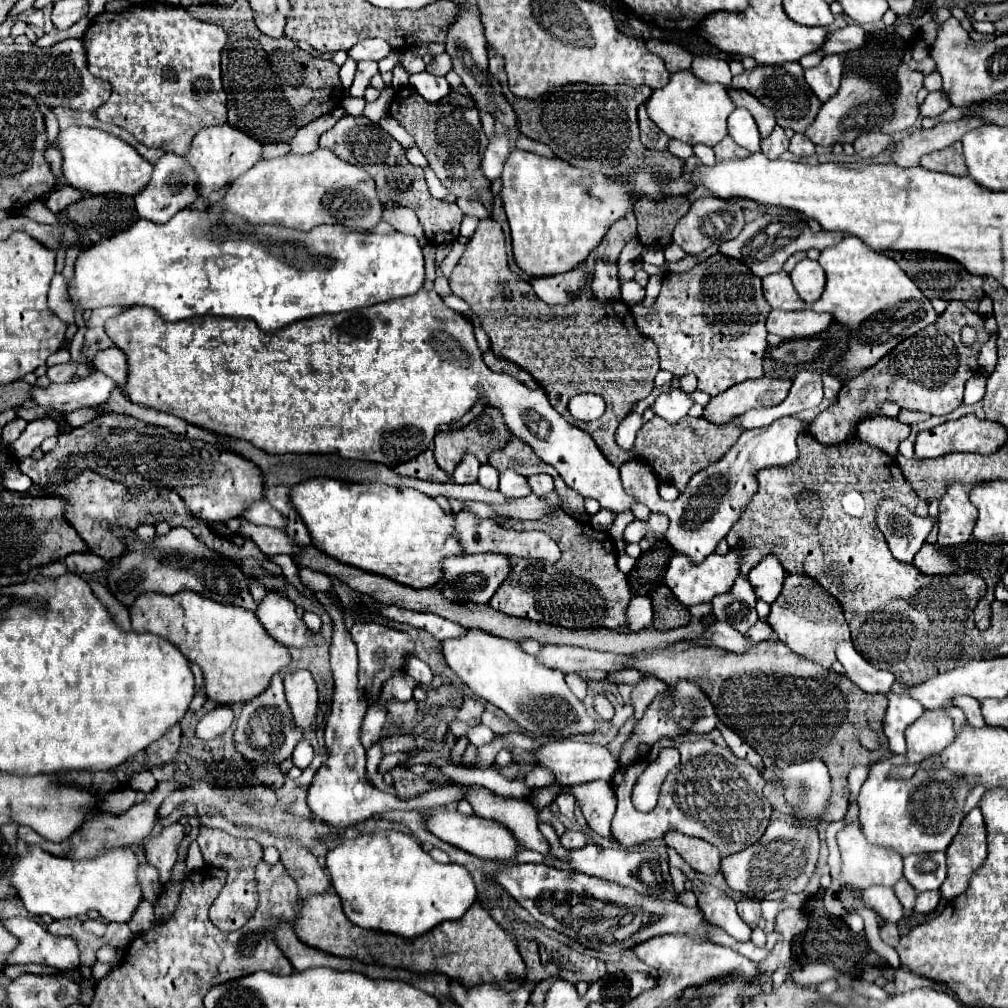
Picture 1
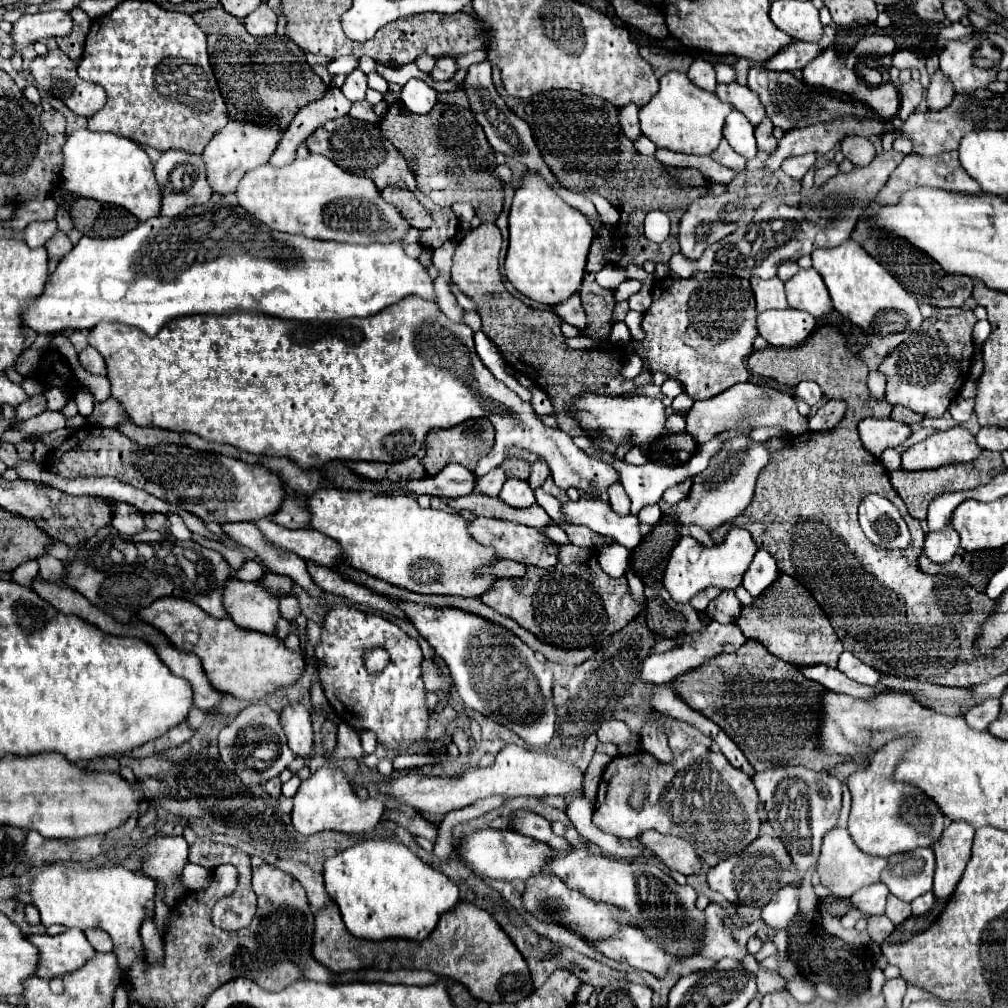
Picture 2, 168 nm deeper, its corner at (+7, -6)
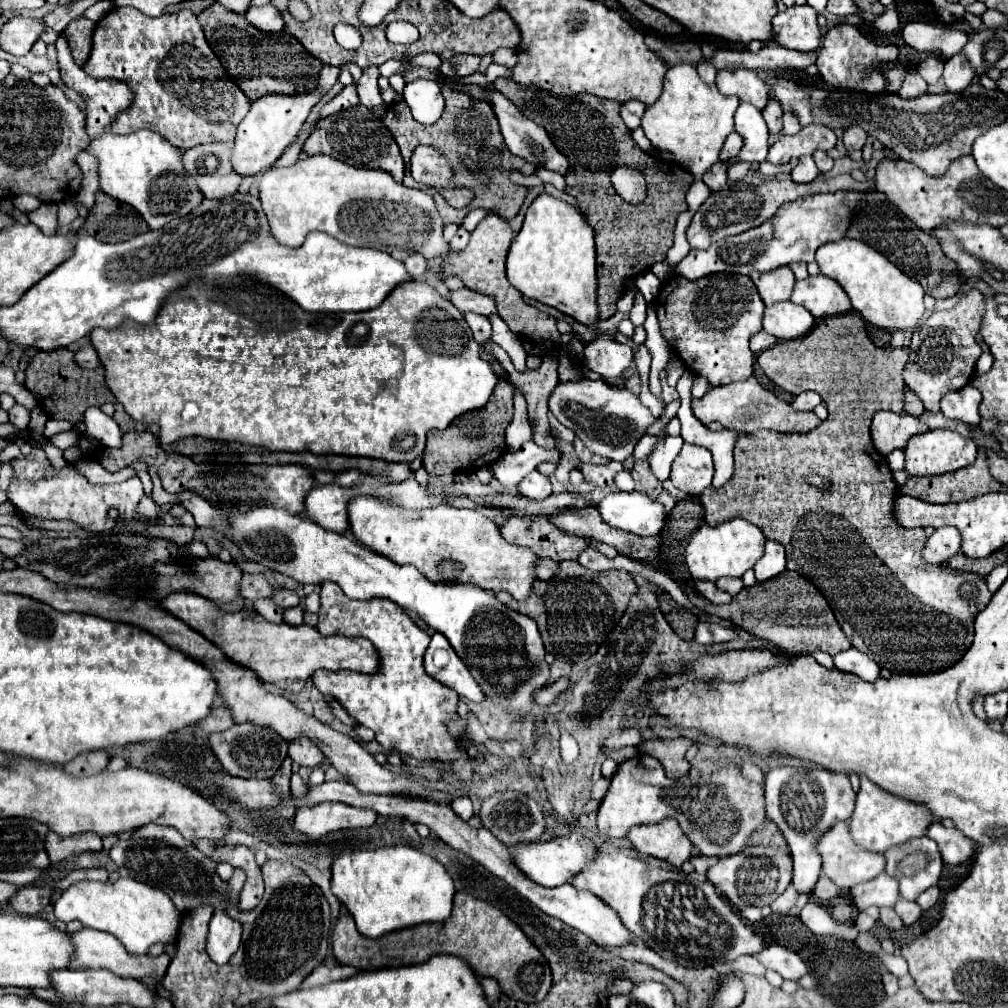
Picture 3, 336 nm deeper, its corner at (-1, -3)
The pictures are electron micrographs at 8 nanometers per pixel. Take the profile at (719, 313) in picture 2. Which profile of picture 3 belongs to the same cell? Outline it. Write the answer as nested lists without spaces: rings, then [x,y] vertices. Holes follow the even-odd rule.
[[[722,272],[700,280],[686,280],[674,274],[662,282],[652,308],[656,310],[664,340],[690,374],[704,376],[712,388],[752,376],[754,354],[748,342],[762,330],[764,302],[750,276]]]

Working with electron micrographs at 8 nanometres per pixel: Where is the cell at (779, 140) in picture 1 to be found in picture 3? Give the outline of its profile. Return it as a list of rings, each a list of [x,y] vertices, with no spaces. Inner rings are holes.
[[[776,100],[768,102],[768,106],[762,110],[762,116],[768,124],[770,134],[780,134],[780,130],[782,130],[782,110],[780,110],[780,104]]]

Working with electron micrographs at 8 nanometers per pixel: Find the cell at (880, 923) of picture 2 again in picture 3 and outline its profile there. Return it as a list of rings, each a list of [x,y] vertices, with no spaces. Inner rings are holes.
[[[882,908],[880,910],[880,924],[888,930],[900,930],[902,928],[902,920],[896,916],[894,910],[890,908]]]

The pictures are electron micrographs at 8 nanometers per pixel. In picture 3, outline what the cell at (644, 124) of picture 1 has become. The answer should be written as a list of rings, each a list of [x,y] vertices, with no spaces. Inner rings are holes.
[[[632,100],[632,102],[622,104],[620,116],[622,116],[624,124],[626,124],[630,130],[636,130],[636,128],[640,126],[640,120],[642,120],[642,116],[644,116],[644,110],[646,110],[646,104],[644,104],[644,102]]]

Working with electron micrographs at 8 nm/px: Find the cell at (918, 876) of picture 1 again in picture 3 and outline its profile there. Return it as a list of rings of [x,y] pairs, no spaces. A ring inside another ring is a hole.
[[[928,836],[908,840],[896,848],[888,848],[886,874],[900,882],[900,894],[916,900],[924,890],[936,886],[942,874],[942,856],[934,840]]]

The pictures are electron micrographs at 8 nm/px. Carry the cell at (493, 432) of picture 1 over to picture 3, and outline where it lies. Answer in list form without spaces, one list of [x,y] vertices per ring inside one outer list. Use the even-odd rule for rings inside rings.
[[[500,380],[488,406],[458,416],[446,430],[428,432],[428,442],[424,450],[426,472],[432,476],[450,476],[470,468],[478,470],[484,466],[492,466],[506,452],[504,432],[506,432],[506,426],[512,422],[512,414],[514,414],[512,386],[510,382]]]

